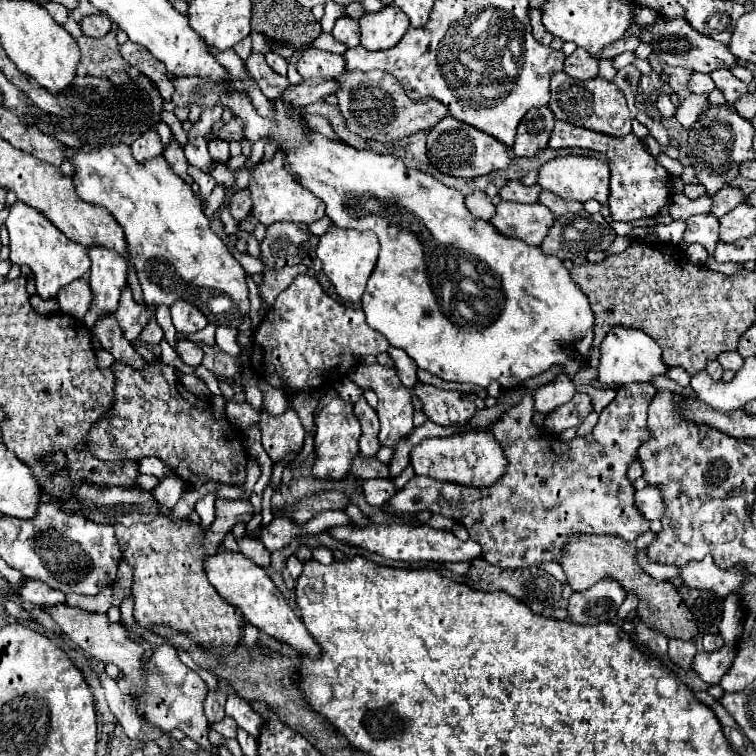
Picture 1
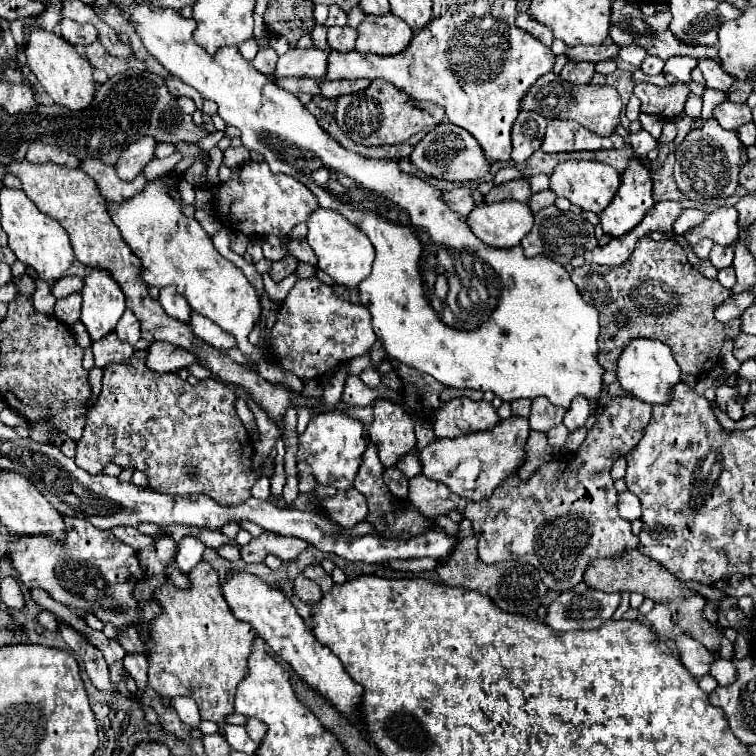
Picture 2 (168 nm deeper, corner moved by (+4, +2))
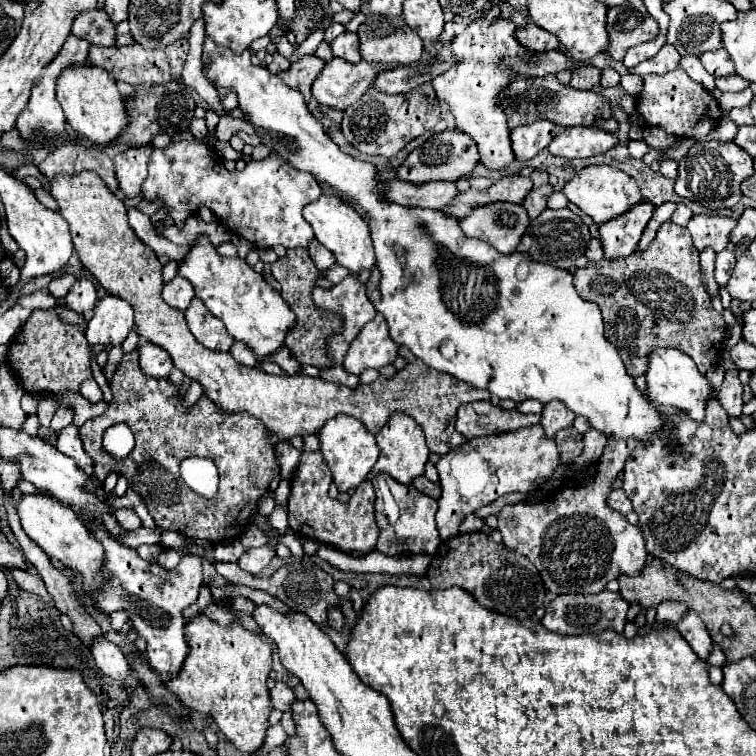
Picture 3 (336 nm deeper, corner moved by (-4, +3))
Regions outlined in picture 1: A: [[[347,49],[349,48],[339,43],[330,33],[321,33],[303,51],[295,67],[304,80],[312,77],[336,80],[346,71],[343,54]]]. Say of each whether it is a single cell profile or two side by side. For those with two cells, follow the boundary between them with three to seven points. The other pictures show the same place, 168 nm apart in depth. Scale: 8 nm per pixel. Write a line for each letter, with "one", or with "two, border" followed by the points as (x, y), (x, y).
A: two, border (311, 46), (327, 50), (342, 55)

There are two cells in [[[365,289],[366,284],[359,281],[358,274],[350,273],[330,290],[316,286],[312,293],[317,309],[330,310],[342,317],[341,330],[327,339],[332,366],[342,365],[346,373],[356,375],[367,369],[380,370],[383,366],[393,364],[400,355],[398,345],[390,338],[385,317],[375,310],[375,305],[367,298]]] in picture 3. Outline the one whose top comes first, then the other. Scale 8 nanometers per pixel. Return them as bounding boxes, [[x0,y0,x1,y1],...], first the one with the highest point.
[[312,273,378,366],[342,313,399,375]]

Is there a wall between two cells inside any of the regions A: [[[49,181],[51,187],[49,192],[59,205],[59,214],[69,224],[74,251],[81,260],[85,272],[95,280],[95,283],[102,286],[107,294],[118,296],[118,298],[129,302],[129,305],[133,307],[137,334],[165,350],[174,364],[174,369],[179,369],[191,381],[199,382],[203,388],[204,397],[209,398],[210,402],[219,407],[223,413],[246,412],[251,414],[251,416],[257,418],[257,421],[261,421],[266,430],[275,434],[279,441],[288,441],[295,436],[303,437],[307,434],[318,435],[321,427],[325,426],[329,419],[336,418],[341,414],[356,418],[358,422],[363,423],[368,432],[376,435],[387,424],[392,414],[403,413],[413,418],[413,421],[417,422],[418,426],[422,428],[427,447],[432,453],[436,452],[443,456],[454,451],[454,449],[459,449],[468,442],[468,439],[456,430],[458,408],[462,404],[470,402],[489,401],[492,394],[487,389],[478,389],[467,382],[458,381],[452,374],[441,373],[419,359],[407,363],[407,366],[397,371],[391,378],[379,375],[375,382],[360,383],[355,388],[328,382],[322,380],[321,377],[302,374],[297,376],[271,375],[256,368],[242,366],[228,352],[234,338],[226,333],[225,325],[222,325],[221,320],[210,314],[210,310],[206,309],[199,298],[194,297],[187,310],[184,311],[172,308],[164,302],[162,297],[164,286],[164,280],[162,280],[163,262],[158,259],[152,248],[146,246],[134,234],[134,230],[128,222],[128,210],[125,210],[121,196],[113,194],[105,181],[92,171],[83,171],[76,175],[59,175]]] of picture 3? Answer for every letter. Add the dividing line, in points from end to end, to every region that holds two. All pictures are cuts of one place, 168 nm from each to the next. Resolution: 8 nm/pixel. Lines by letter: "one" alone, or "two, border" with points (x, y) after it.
A: two, border (184, 311), (186, 326), (200, 343), (209, 348), (227, 351)

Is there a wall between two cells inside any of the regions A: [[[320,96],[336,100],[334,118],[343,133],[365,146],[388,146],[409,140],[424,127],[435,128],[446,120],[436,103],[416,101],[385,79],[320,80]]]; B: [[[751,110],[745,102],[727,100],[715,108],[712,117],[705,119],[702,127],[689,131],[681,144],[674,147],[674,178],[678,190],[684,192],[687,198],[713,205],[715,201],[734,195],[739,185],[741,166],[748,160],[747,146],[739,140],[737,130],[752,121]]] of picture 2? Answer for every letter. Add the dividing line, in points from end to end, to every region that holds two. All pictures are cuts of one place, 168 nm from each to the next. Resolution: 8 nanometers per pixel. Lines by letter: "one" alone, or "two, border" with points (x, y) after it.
A: two, border (370, 80), (364, 89), (358, 92), (341, 94), (335, 99)
B: two, border (712, 115), (724, 128), (736, 130)

